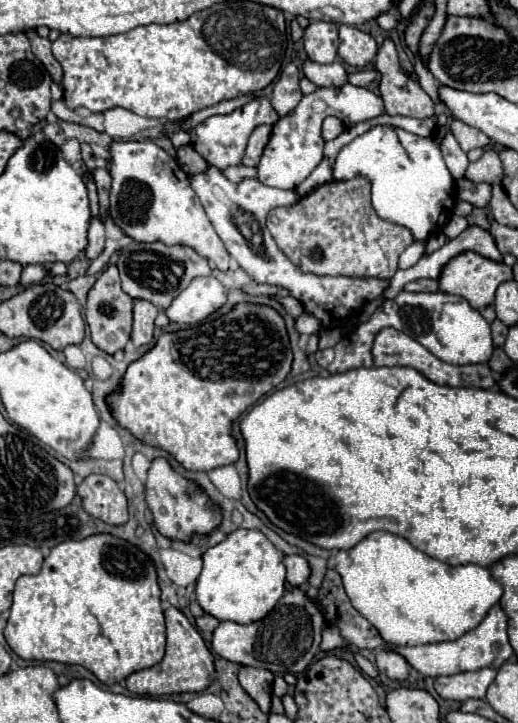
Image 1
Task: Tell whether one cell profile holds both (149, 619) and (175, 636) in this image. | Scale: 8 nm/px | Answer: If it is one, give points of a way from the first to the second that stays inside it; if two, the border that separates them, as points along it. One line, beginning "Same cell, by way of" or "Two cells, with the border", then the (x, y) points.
Two cells, with the border (123, 683), (130, 674), (151, 668), (164, 658), (166, 631), (163, 611)

